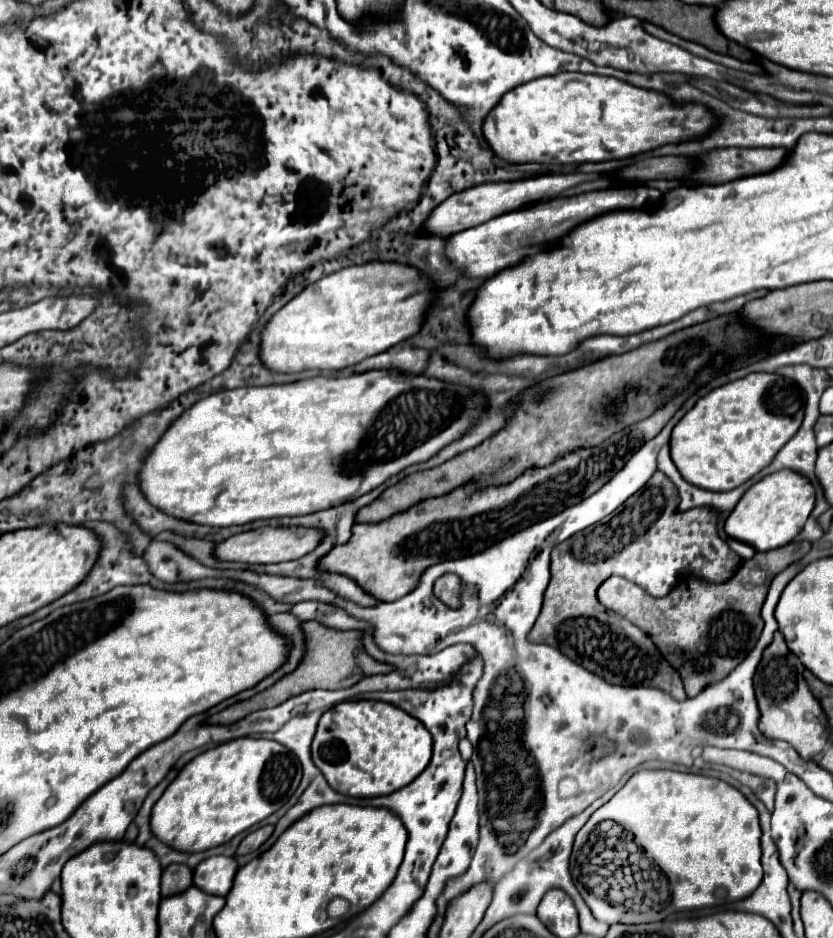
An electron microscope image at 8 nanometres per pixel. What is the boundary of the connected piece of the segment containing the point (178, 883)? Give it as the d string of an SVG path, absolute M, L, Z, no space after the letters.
M169 865L161 879L161 895L171 897L187 891L187 887L193 885L191 875L193 871L187 865Z

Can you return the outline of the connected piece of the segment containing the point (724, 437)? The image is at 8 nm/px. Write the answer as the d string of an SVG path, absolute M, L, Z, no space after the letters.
M749 373L705 397L673 427L671 459L687 483L707 491L731 491L765 469L797 433L805 411L803 389L777 373Z

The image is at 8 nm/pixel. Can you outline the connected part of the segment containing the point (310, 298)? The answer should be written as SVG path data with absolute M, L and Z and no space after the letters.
M371 261L363 265L345 267L329 277L323 277L307 285L295 295L283 309L279 309L261 329L259 335L259 361L263 367L275 373L301 373L311 369L337 371L361 363L363 359L377 355L419 331L423 313L429 305L433 291L423 277L411 267L399 263Z

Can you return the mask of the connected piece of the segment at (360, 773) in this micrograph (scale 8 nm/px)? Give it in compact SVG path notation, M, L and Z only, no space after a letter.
M345 701L321 717L311 757L335 791L351 797L379 797L409 785L423 773L431 759L431 733L395 705Z

